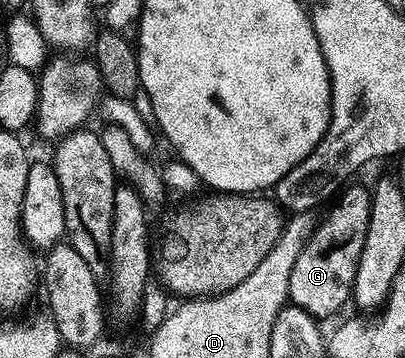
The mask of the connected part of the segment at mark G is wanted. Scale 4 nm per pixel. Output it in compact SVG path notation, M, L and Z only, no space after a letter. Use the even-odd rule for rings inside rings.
M351 187L336 200L337 208L326 219L322 218L313 230L313 236L291 269L289 297L291 303L302 307L317 321L333 315L346 302L350 302L357 266L363 253L363 245L369 228L369 201L371 195L361 187Z

